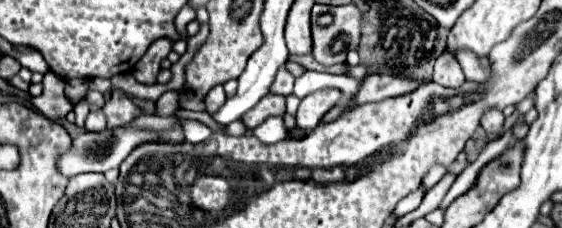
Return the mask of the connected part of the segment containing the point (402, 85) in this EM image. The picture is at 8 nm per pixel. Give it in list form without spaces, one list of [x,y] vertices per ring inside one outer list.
[[[368,74],[358,88],[358,94],[354,98],[346,100],[346,110],[358,106],[358,104],[368,104],[368,102],[380,102],[386,98],[402,96],[412,92],[420,82],[412,82],[406,78],[398,78],[392,74]]]

